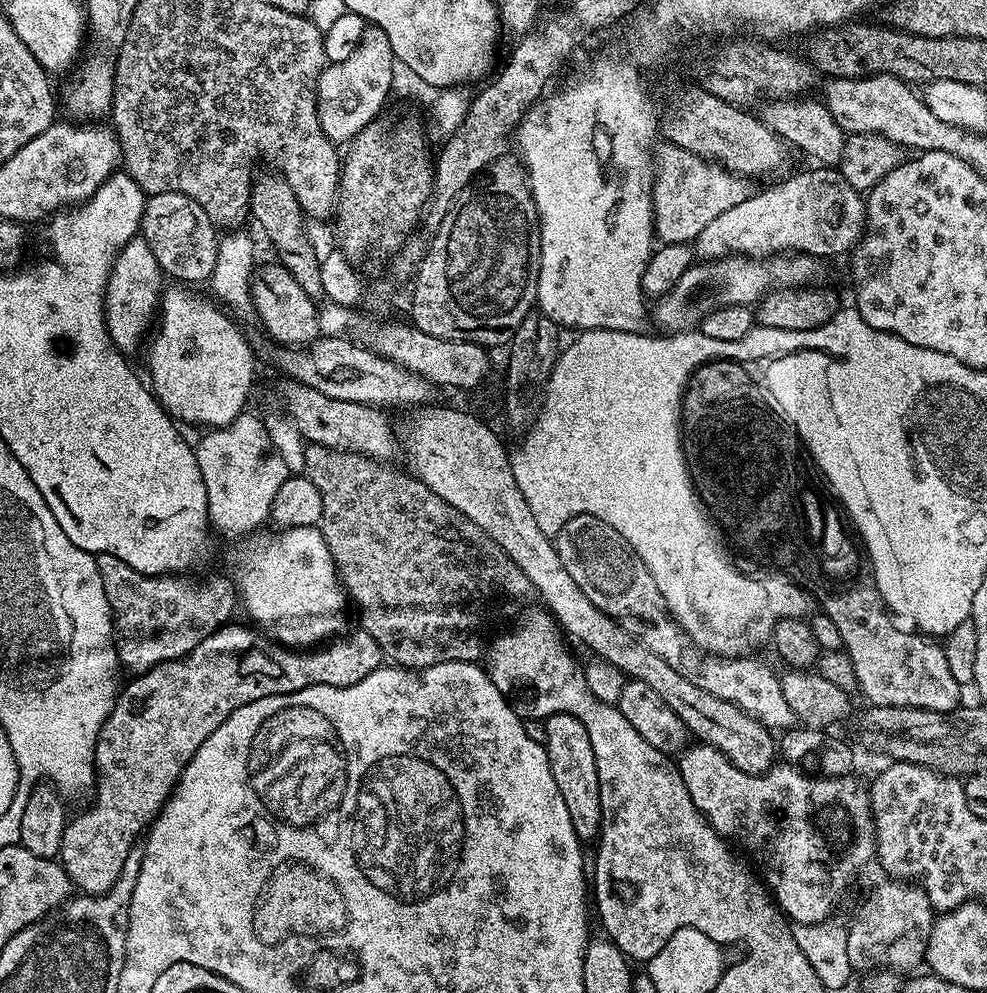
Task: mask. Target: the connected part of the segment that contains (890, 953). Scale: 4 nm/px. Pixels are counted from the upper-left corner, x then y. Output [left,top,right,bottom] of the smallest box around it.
[847,878,933,974]

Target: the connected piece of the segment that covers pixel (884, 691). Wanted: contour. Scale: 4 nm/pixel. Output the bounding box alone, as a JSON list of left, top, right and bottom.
[822,592,962,712]

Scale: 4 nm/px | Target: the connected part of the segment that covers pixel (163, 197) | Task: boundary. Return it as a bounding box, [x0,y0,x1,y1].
[140,192,220,284]

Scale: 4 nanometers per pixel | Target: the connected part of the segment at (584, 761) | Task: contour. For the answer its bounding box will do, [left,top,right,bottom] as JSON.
[543,712,602,842]

